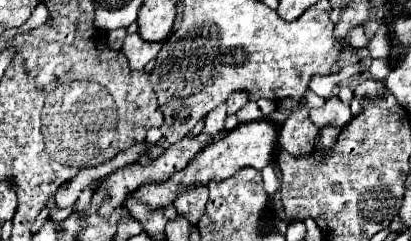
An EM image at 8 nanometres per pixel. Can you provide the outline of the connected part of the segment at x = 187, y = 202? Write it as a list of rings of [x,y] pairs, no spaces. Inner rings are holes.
[[[193,186],[193,190],[181,190],[181,194],[175,198],[173,206],[179,214],[183,214],[191,224],[197,224],[201,214],[205,212],[207,202],[207,186]]]

